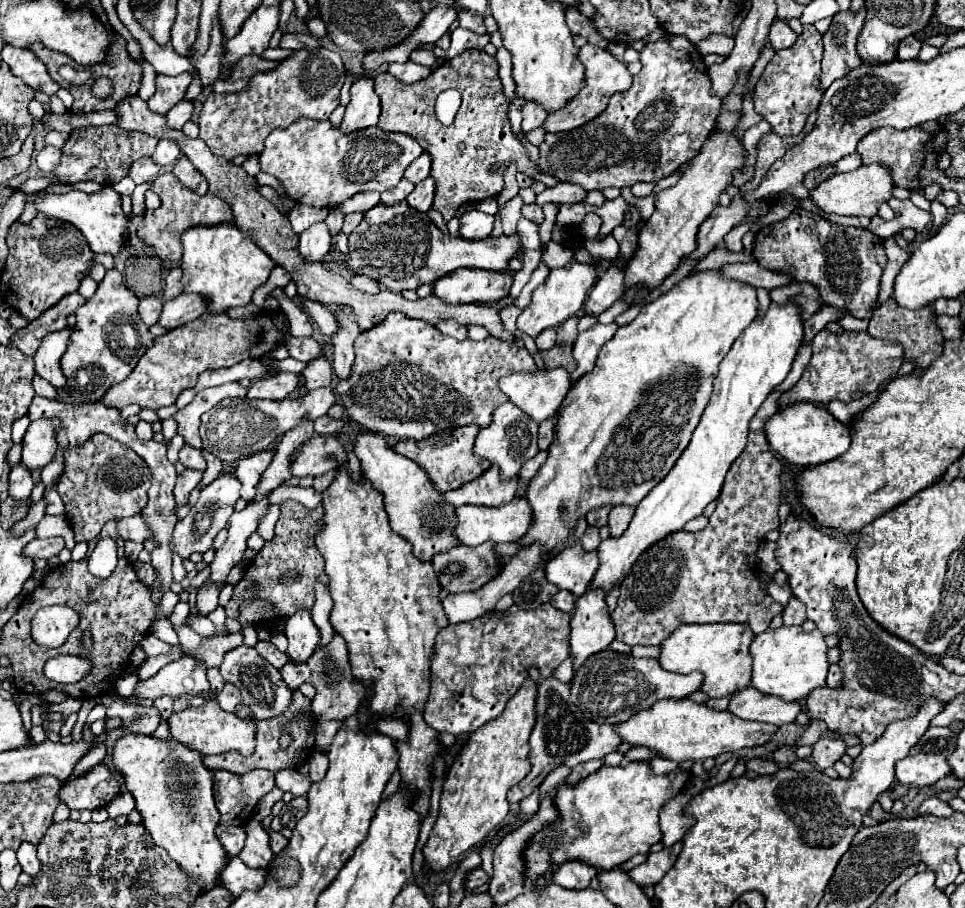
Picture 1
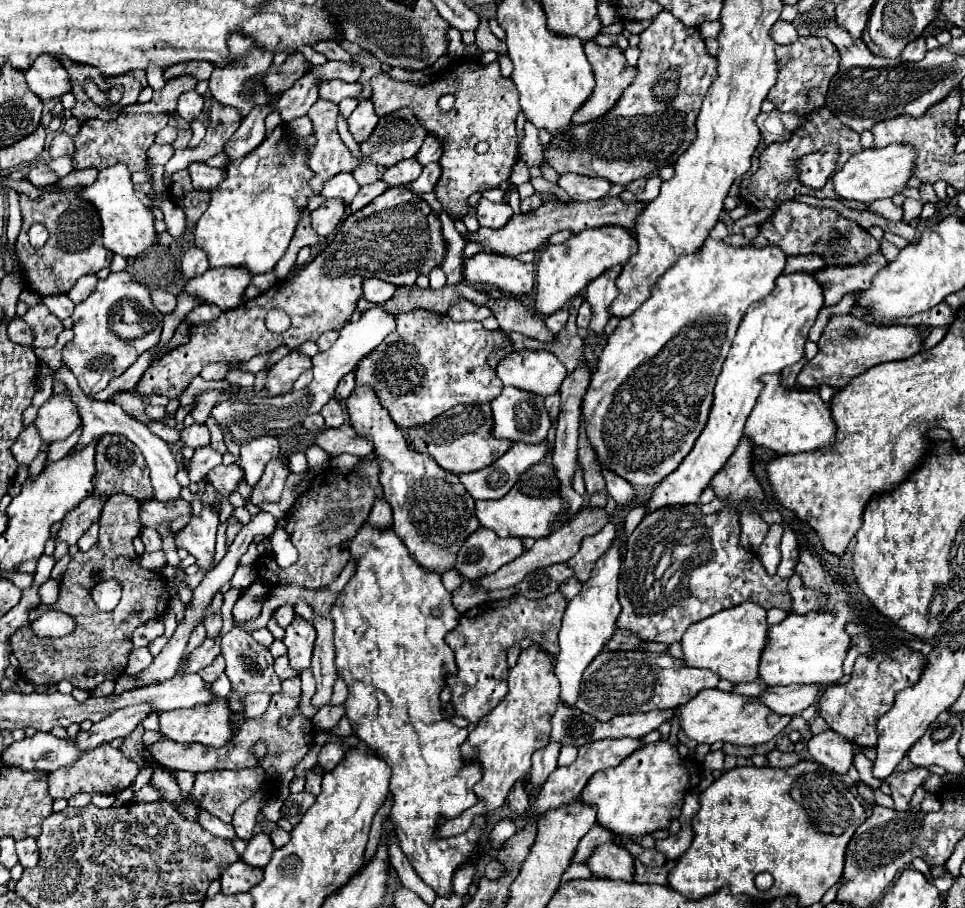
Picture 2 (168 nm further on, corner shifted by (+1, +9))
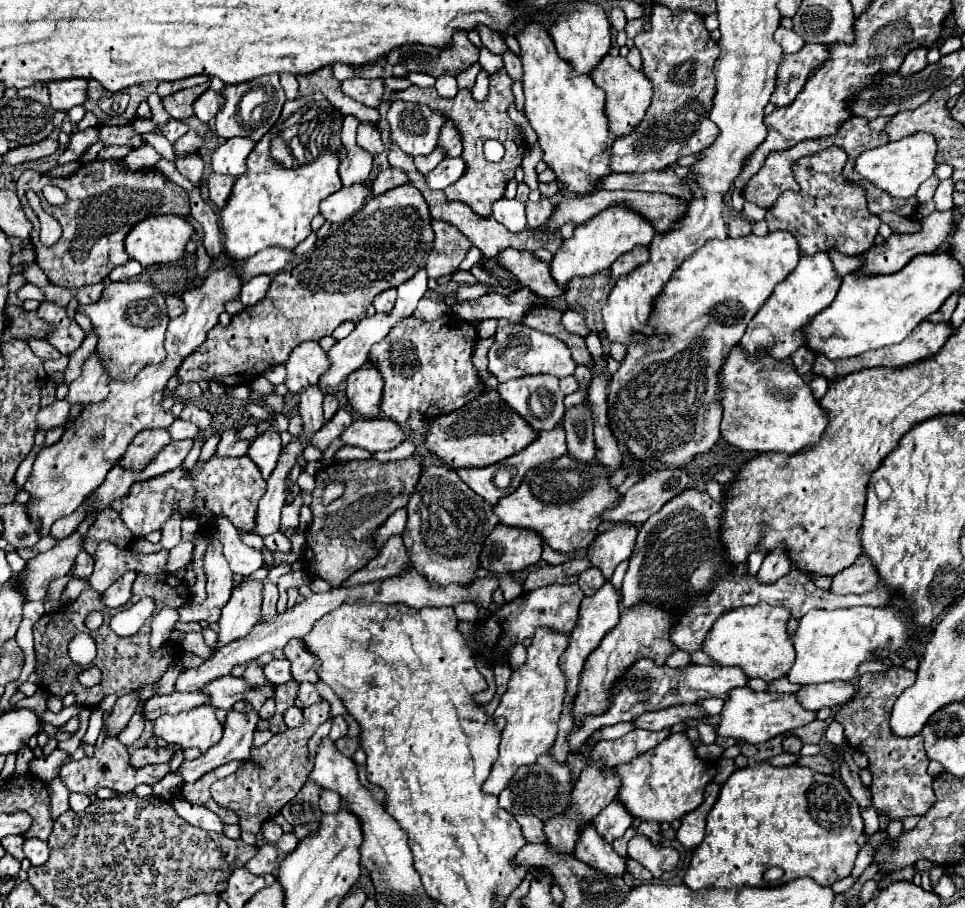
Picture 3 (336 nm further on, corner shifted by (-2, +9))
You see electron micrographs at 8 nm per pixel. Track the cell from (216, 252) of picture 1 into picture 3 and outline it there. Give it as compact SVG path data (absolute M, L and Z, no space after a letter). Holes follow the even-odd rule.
M319 93L285 103L279 121L249 153L247 171L237 177L227 203L217 213L223 249L231 263L241 263L267 247L291 251L311 233L311 219L319 213L319 201L343 187L337 175L339 161L333 155L335 145L341 145L341 123L343 115L337 109L331 109ZM295 113L299 113L299 135L289 143L289 165L283 165L273 155L271 139L281 135L283 123Z

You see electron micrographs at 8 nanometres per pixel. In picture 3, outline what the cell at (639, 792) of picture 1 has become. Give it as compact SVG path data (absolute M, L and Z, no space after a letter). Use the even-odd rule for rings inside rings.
M673 733L657 747L635 757L635 761L613 767L621 779L617 801L639 821L673 823L703 803L703 789L715 777L715 765L707 765L695 755L685 733Z

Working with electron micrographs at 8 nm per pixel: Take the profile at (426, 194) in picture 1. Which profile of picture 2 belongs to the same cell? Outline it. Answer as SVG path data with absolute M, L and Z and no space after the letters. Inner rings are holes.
M430 163L424 167L422 175L410 183L410 189L414 193L430 193L436 187L440 175L442 175L442 167L438 163Z

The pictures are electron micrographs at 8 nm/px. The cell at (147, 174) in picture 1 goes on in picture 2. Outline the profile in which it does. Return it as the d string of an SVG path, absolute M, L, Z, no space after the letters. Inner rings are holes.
M154 143L148 149L148 159L152 163L156 163L156 165L166 165L172 155L174 155L174 145L158 145L158 143Z

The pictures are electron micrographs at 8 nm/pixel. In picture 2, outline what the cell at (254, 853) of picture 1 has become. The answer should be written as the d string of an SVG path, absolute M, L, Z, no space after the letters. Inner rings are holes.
M258 833L248 841L246 851L242 853L242 861L252 867L264 869L264 865L268 865L268 861L272 859L272 853L274 853L274 845L270 837L266 833Z

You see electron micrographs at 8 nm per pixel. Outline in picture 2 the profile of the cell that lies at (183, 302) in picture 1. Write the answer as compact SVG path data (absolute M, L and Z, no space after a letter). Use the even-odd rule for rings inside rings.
M208 269L204 275L186 283L186 291L206 303L218 305L222 311L240 305L244 289L250 285L252 273L248 269Z

